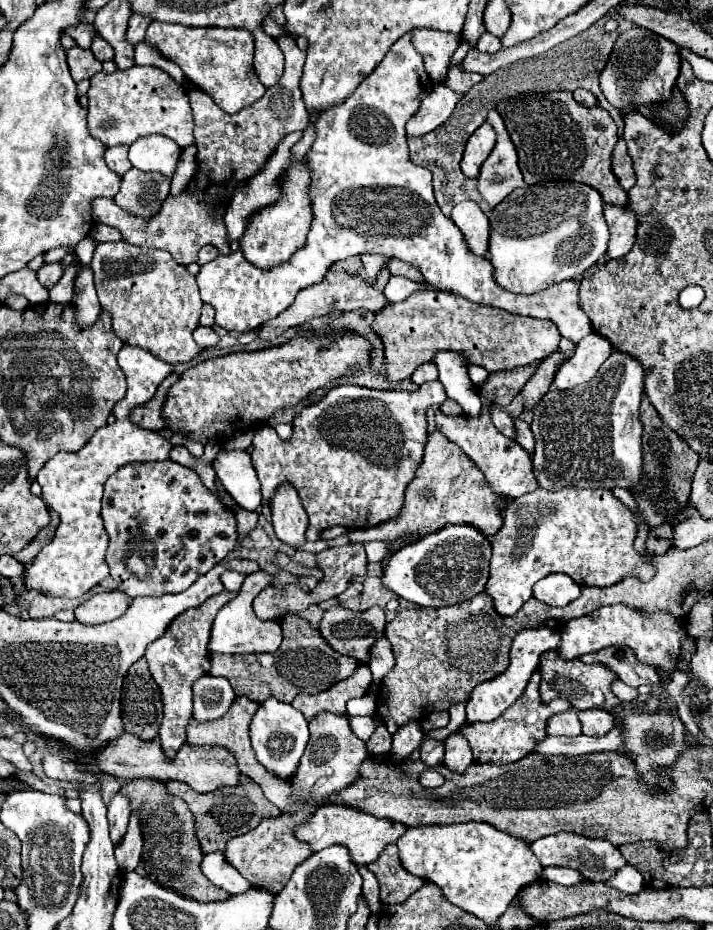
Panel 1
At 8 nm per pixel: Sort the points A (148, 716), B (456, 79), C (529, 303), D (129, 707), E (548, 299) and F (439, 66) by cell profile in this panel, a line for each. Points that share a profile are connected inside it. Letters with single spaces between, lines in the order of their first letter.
A D
B
C E
F

